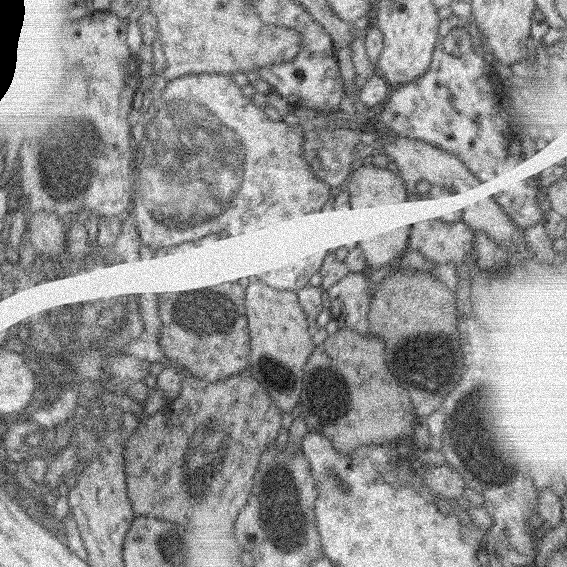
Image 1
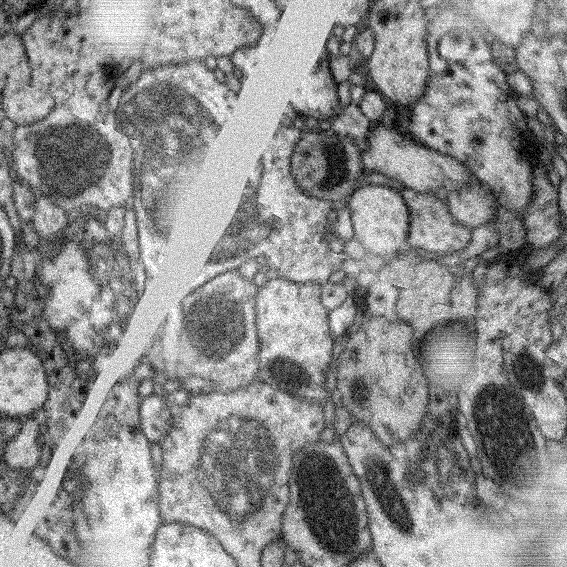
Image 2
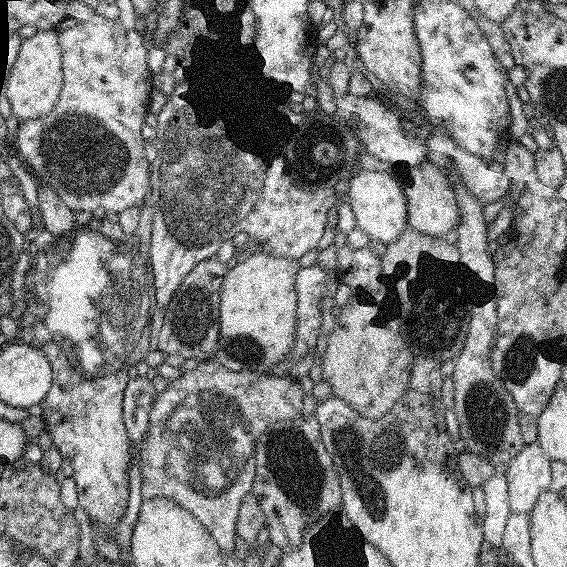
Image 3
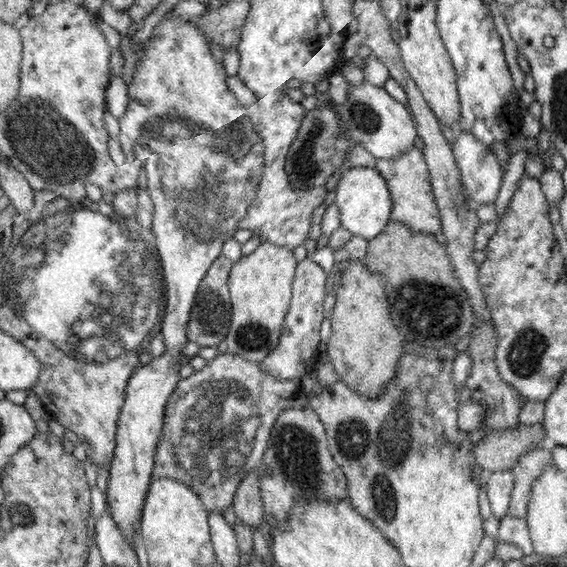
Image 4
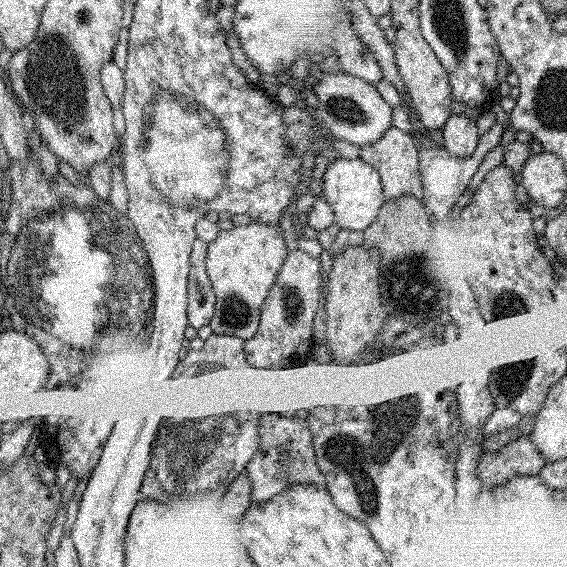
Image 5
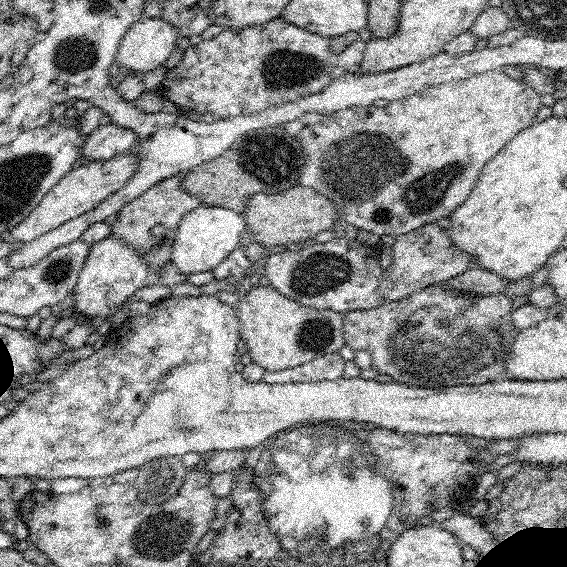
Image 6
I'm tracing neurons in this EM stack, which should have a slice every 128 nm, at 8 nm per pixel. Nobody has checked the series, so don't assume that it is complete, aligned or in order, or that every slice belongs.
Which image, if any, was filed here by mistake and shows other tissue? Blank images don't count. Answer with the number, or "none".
none

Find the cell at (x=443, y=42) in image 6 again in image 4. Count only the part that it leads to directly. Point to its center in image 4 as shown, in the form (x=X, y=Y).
(x=552, y=518)

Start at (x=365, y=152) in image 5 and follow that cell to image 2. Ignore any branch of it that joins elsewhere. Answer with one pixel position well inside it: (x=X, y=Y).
(x=432, y=232)

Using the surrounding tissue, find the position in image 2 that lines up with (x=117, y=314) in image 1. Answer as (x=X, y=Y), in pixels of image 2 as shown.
(x=119, y=308)

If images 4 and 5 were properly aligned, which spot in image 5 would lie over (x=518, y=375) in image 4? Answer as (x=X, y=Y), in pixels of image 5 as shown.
(x=511, y=398)

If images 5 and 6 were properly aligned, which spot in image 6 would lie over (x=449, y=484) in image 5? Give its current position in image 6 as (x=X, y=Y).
(x=433, y=90)

